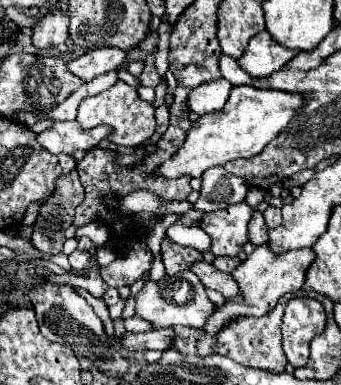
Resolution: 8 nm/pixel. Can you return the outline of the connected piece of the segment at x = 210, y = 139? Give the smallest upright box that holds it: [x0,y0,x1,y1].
[154,86,302,178]

